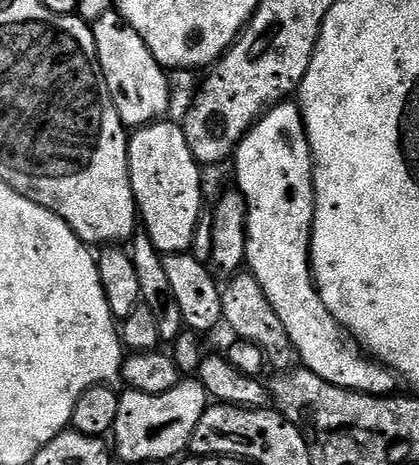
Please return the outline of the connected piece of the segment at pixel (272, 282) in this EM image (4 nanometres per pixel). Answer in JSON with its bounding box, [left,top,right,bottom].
[235,103,393,397]

